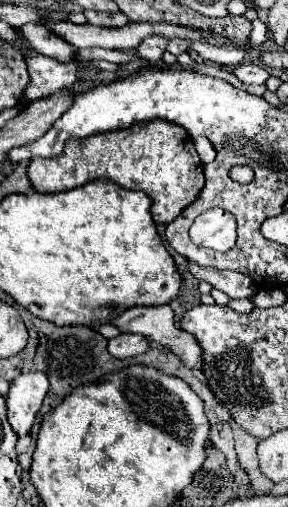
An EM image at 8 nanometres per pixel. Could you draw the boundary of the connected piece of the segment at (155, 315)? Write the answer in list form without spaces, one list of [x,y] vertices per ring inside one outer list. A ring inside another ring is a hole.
[[[169,304],[165,306],[135,306],[135,308],[129,308],[125,310],[119,318],[115,318],[115,324],[121,332],[133,332],[133,334],[141,334],[145,336],[147,340],[153,340],[165,348],[169,348],[185,366],[189,368],[195,368],[195,370],[203,370],[205,366],[205,360],[203,360],[203,348],[199,346],[197,338],[187,334],[185,330],[181,330],[177,324],[175,324],[175,312]]]

